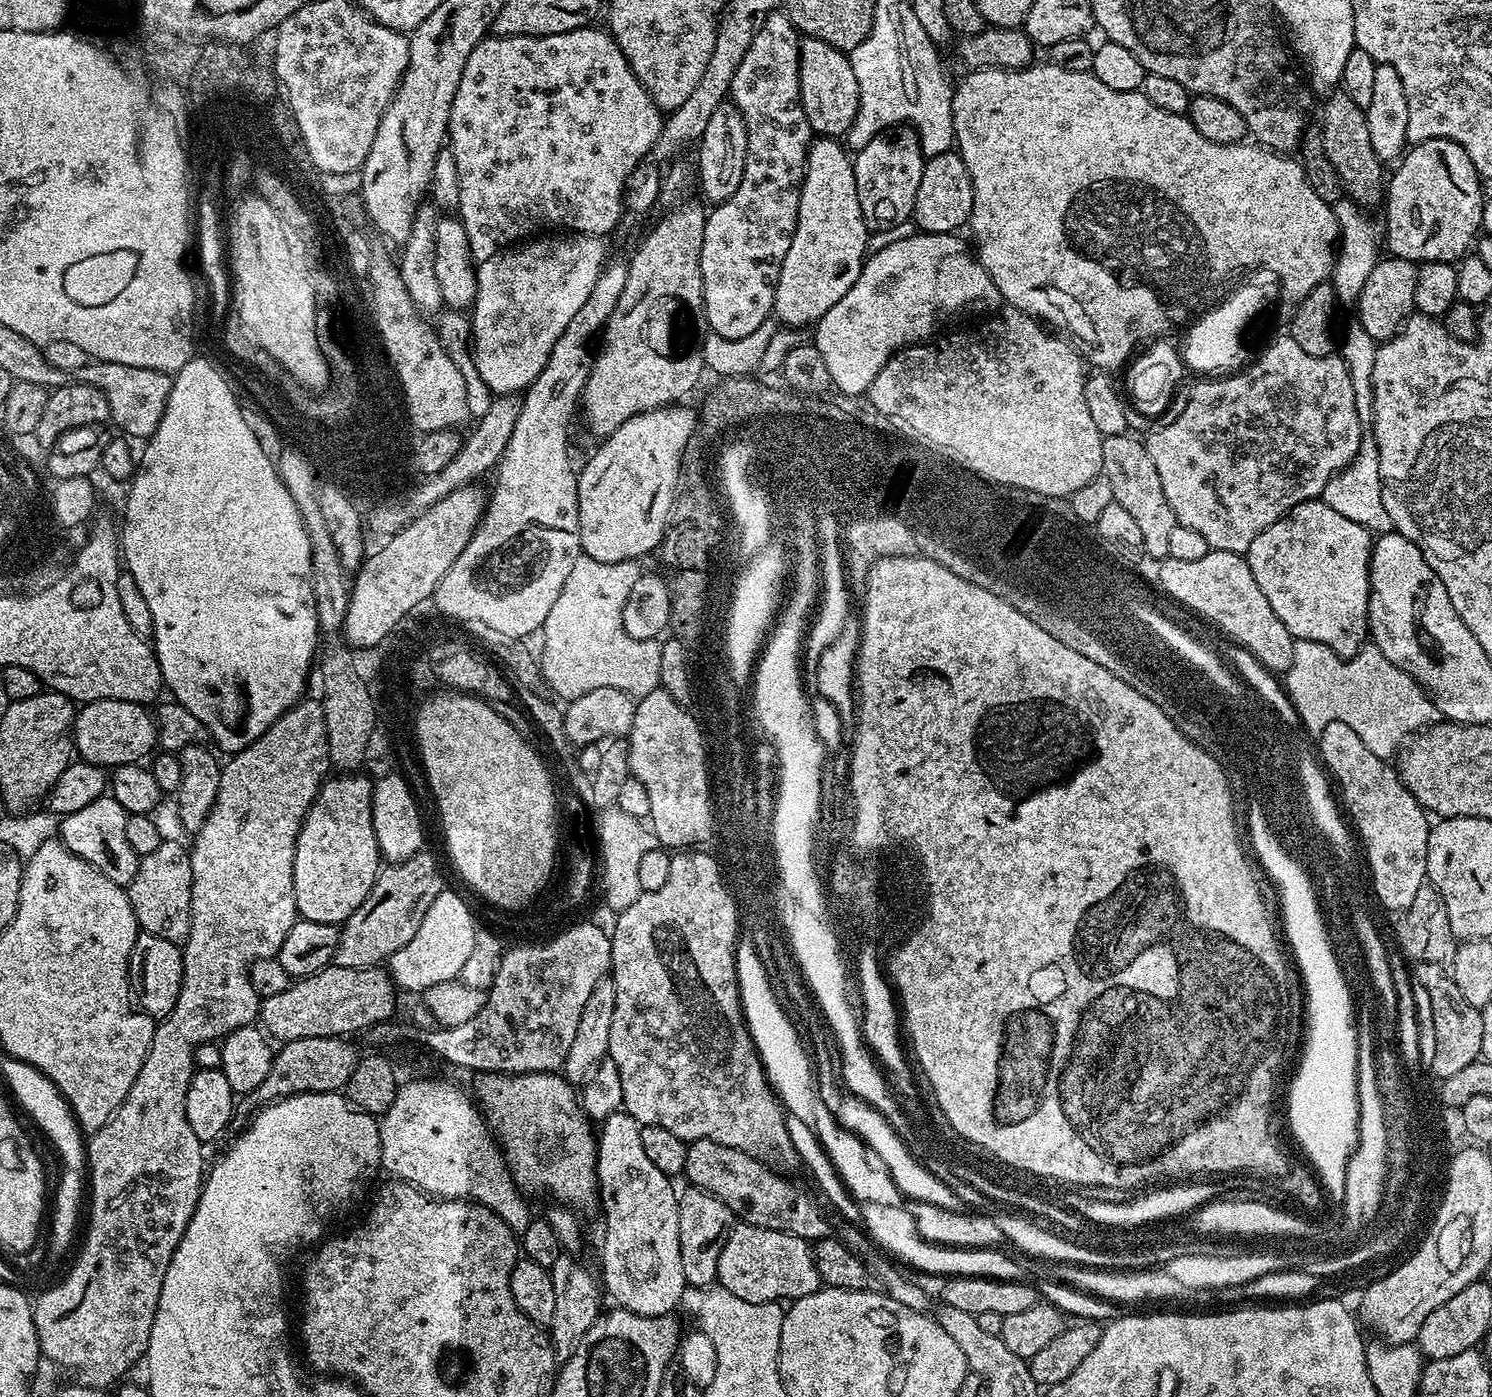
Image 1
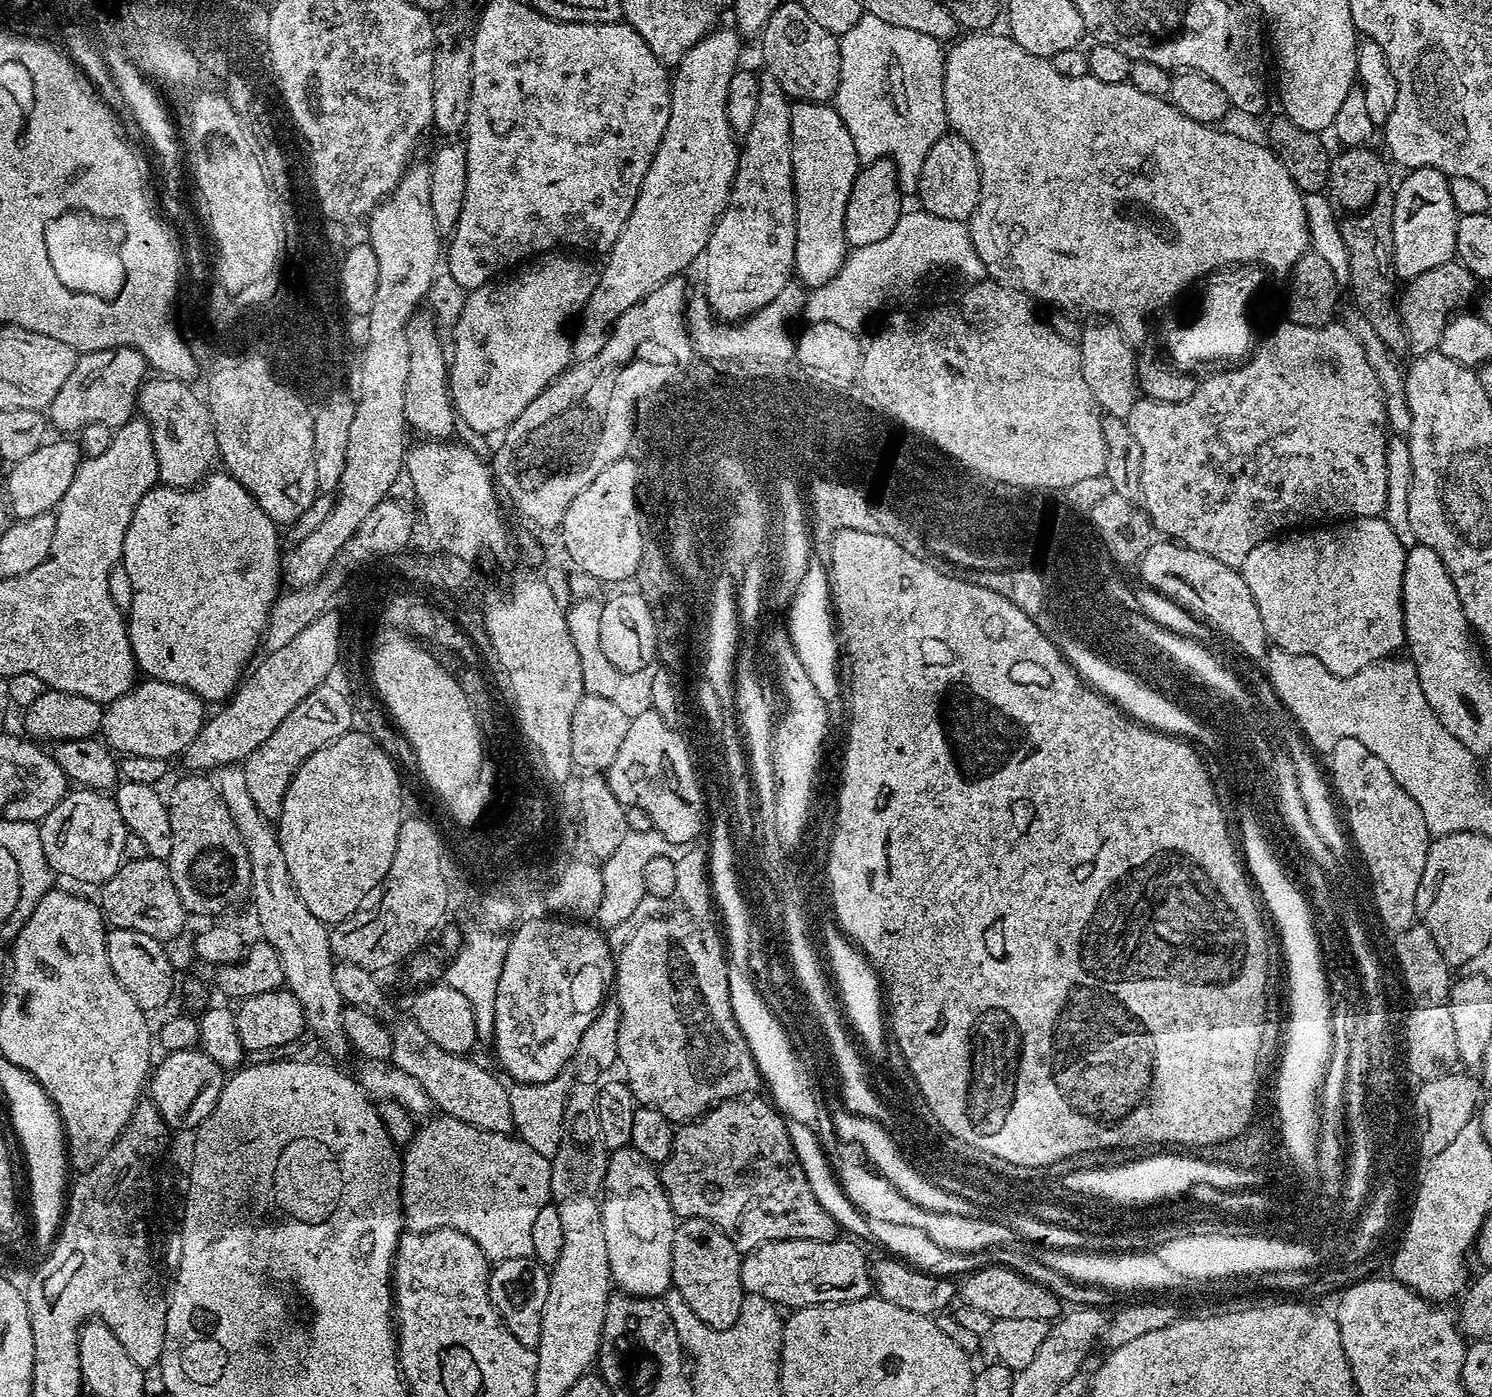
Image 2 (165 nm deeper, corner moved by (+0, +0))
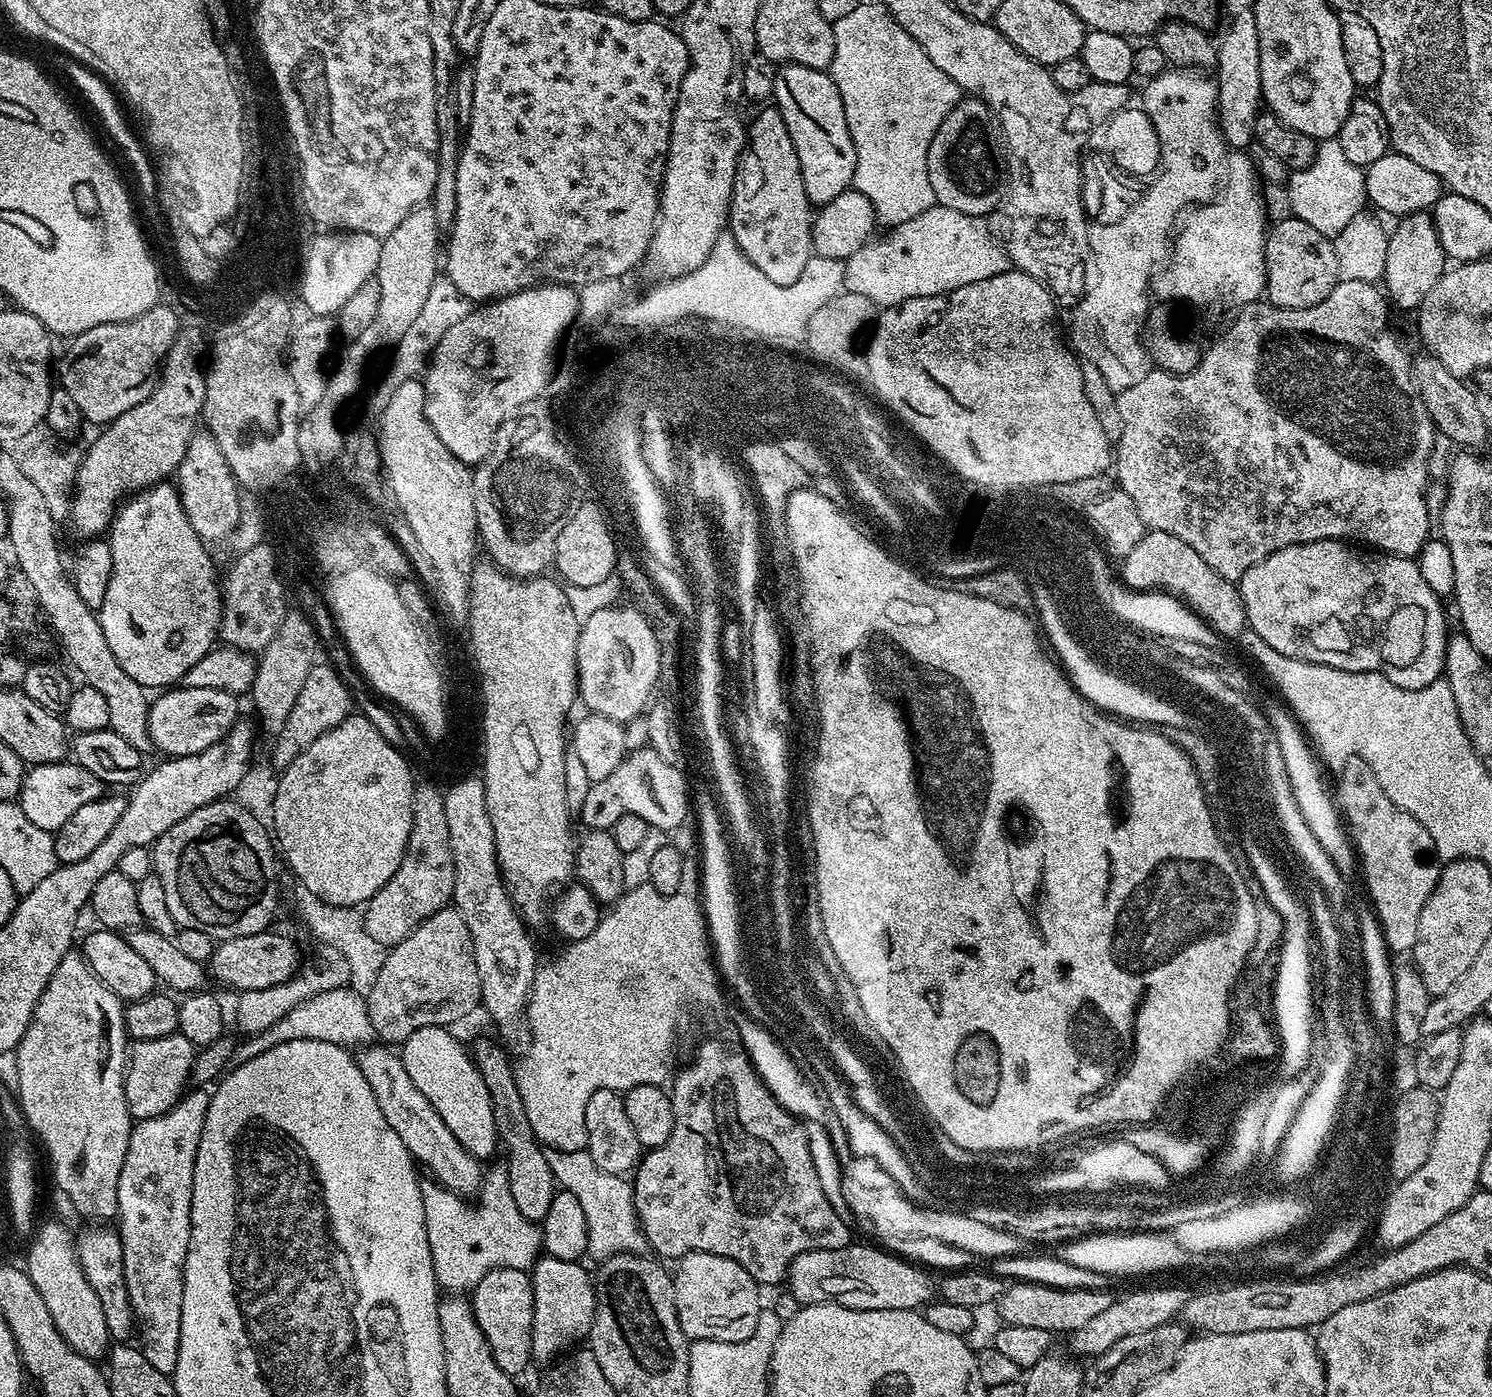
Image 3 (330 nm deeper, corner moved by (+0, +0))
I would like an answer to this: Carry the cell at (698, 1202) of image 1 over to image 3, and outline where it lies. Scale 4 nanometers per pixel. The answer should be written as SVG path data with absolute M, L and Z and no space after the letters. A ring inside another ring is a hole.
M691 1252L679 1257L676 1266L672 1282L676 1313L689 1341L742 1342L754 1334L762 1311L762 1288L738 1262L722 1258L722 1254Z

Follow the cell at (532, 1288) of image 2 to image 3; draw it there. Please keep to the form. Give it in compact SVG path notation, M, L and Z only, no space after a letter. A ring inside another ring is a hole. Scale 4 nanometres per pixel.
M495 1268L478 1282L470 1292L472 1313L482 1330L486 1334L486 1342L494 1354L494 1362L502 1366L507 1376L519 1377L519 1372L527 1370L533 1363L531 1354L531 1324L534 1322L534 1290L532 1289L532 1277L528 1272L514 1270L513 1268Z

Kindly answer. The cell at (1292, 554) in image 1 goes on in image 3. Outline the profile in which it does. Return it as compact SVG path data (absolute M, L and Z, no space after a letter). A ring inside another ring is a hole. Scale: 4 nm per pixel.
M1342 540L1306 542L1286 546L1266 558L1262 558L1262 562L1250 566L1250 570L1246 570L1246 574L1242 574L1238 587L1246 610L1247 627L1256 632L1258 638L1262 638L1262 642L1266 642L1266 646L1274 646L1274 650L1278 650L1278 654L1286 654L1290 658L1298 658L1322 666L1330 666L1343 672L1377 672L1390 682L1394 682L1394 686L1402 686L1406 690L1422 690L1426 686L1430 686L1430 682L1441 679L1450 629L1448 629L1448 620L1444 617L1444 608L1440 605L1443 604L1442 597L1434 594L1434 590L1430 590L1430 585L1426 583L1426 578L1422 578L1422 570L1415 559L1407 556L1391 556L1389 552L1369 550L1367 547Z

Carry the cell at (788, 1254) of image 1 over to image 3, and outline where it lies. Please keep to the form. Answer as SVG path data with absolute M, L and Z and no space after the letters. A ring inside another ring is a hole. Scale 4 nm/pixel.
M853 1242L838 1250L810 1250L794 1258L794 1262L788 1267L786 1288L792 1291L793 1298L800 1306L834 1302L838 1306L846 1306L854 1310L882 1310L883 1308L886 1310L916 1310L927 1305L934 1296L934 1280L932 1284L931 1278L927 1275L931 1276L927 1271L917 1267L915 1263L899 1255L891 1256L890 1253L883 1252L880 1248L871 1248L868 1244Z

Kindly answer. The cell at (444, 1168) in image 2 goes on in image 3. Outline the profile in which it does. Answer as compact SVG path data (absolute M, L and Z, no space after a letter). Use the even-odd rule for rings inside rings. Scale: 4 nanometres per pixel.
M503 1167L489 1172L487 1169L478 1193L480 1204L476 1206L439 1182L421 1183L420 1193L436 1281L445 1291L471 1291L495 1268L528 1272L542 1256L541 1229L526 1219L514 1204Z

